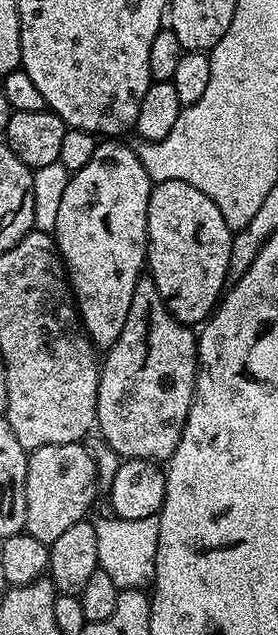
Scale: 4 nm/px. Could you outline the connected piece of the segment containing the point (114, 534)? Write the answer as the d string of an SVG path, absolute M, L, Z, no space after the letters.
M159 515L140 519L110 516L93 525L97 567L114 582L118 590L138 590L155 576Z

